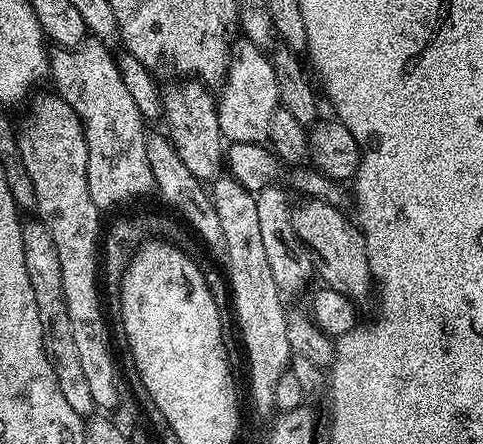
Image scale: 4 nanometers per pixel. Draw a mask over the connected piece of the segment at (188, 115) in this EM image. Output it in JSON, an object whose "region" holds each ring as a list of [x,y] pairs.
{"region":[[[182,79],[170,90],[163,92],[164,123],[170,127],[168,138],[180,160],[200,182],[210,183],[224,169],[224,138],[220,131],[218,102],[205,84],[197,79]]]}

